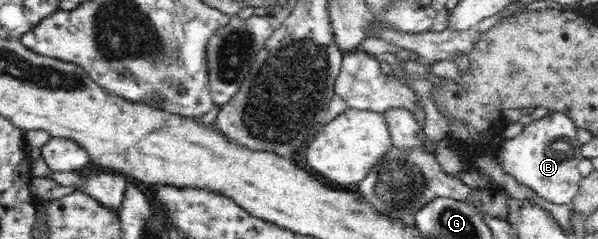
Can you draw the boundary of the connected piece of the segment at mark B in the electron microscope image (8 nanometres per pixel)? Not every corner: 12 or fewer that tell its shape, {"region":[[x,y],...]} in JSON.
{"region":[[534,120],[499,151],[520,185],[569,204],[581,180],[577,125]]}

